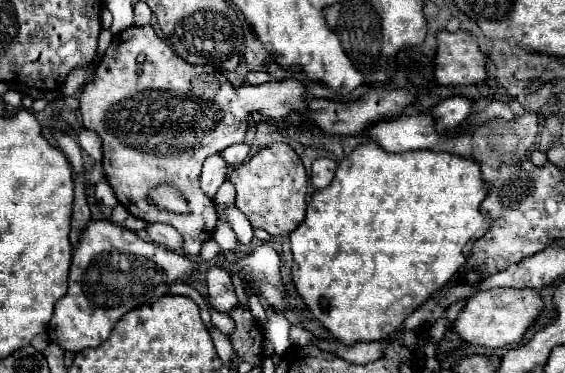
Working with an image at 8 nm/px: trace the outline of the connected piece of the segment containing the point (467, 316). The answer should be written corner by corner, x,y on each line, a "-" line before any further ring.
490,289
478,291
468,299
468,303
460,309
460,315
450,325
452,331
460,335
460,339
468,345
498,349
522,339
526,329
540,315
544,303
534,289

